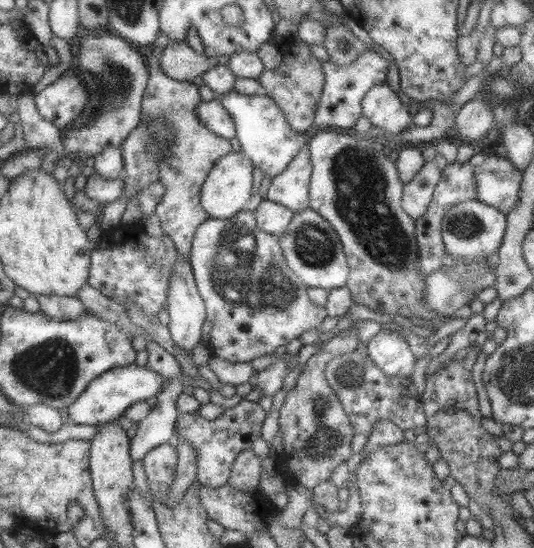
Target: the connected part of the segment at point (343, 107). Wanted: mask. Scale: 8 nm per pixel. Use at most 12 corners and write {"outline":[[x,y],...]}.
{"outline":[[364,50],[348,65],[321,61],[315,124],[352,132],[362,96],[388,63]]}

